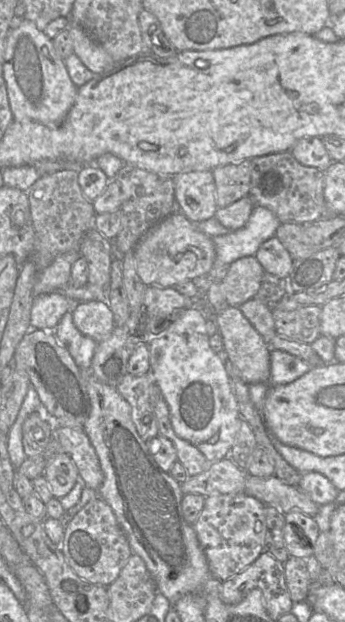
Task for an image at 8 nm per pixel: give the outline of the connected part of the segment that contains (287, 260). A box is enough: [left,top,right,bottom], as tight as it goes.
[254,236,293,279]

